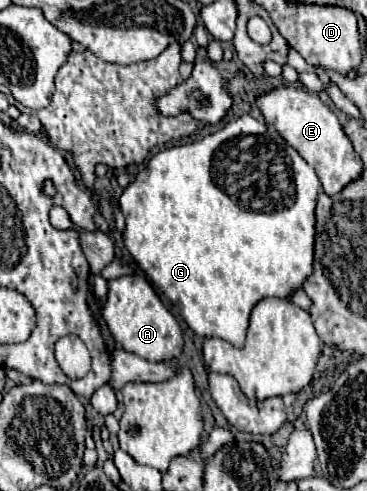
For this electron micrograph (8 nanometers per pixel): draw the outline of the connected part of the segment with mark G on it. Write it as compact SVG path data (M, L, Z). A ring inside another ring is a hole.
M244 114L228 122L222 130L202 138L200 142L164 148L150 158L146 168L138 172L134 182L128 184L118 198L120 210L126 218L122 240L124 240L126 250L138 264L138 268L144 270L150 282L162 290L162 294L172 302L172 306L178 310L178 314L182 316L182 320L188 324L188 328L194 334L218 336L218 338L232 342L236 348L242 348L244 338L246 338L248 318L250 318L254 304L266 298L266 292L278 292L278 298L288 298L290 292L300 288L302 280L310 276L310 268L314 262L314 206L316 206L316 196L320 190L322 190L322 184L314 168L290 144L286 144L286 140L276 130L270 130L266 124L254 120L250 114Z

